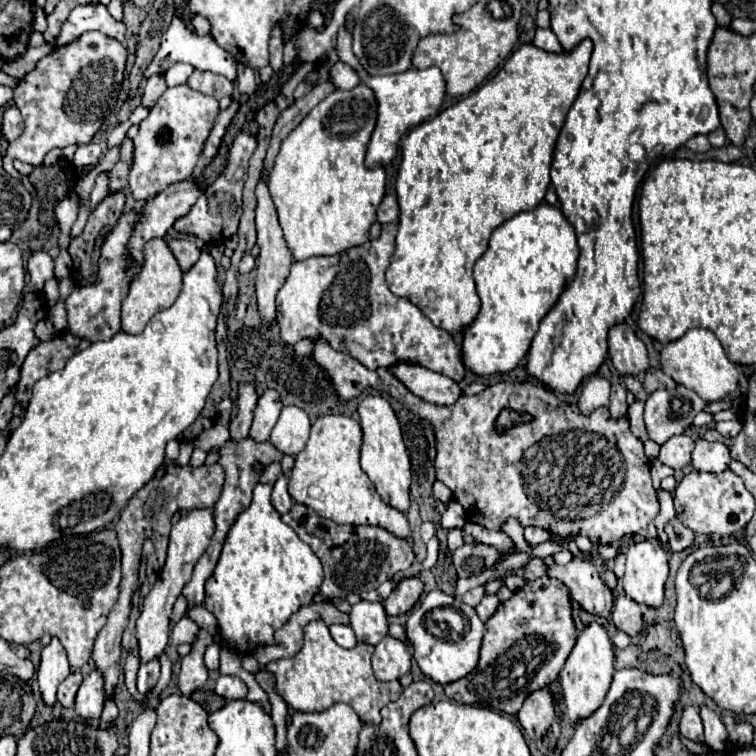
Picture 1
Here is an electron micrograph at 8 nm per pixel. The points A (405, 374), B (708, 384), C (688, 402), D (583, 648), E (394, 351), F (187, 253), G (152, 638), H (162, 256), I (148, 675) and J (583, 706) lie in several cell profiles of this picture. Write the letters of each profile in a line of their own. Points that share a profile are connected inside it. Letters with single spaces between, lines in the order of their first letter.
A
B
C
D J
E
F
G
H
I

